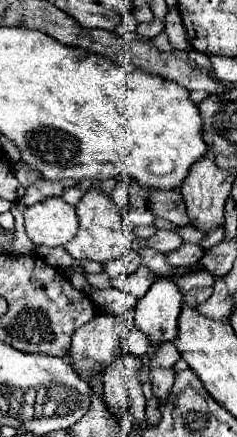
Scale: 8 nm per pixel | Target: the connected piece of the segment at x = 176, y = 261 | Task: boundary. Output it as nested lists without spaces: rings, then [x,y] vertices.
[[[183,243],[179,249],[167,253],[167,261],[173,267],[185,267],[185,265],[199,263],[201,257],[203,257],[203,249],[199,245],[189,245],[189,243]]]

